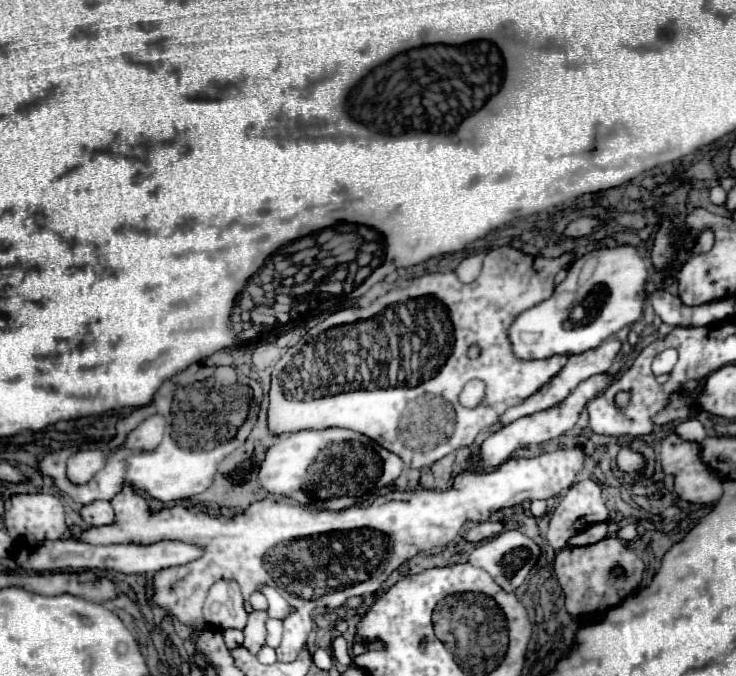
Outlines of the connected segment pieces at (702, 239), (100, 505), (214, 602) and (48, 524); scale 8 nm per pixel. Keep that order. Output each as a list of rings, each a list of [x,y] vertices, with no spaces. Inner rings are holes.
[[[703,232],[703,234],[699,236],[699,242],[695,244],[693,252],[707,252],[707,250],[711,250],[711,246],[713,246],[713,240],[715,240],[713,232]]]
[[[99,500],[89,504],[89,506],[83,506],[81,518],[91,526],[107,526],[107,524],[115,522],[115,514],[111,510],[111,504],[109,502],[99,502]]]
[[[217,582],[209,590],[209,596],[203,606],[203,616],[211,628],[243,630],[247,624],[247,610],[239,586],[235,582]]]
[[[17,494],[5,502],[5,524],[11,538],[29,542],[59,540],[67,532],[65,510],[55,496],[49,494]]]

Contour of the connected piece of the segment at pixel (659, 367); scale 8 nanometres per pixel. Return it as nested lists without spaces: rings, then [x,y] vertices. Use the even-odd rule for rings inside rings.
[[[673,348],[663,350],[663,352],[661,352],[661,354],[657,354],[657,356],[655,356],[655,360],[653,360],[653,374],[655,374],[655,376],[669,374],[669,372],[673,370],[675,362],[677,362],[677,352],[675,352]]]

